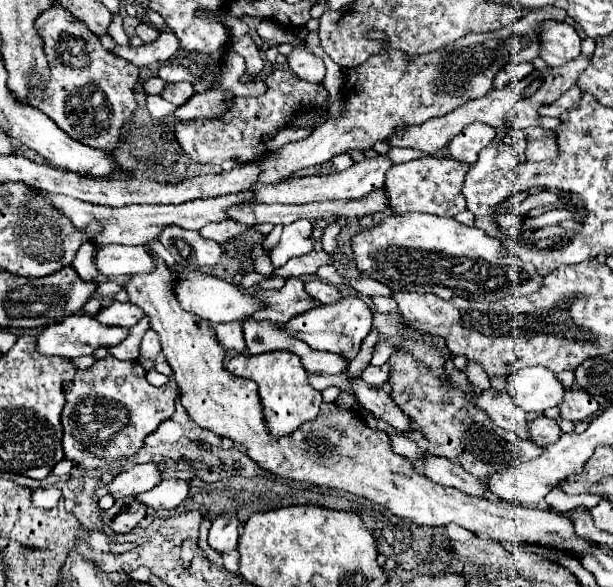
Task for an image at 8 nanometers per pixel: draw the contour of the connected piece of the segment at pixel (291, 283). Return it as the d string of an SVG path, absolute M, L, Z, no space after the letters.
M288 278L280 290L260 290L258 296L262 296L270 308L266 308L266 312L258 312L258 316L252 316L254 320L288 322L290 318L314 308L314 298L306 292L300 278Z

